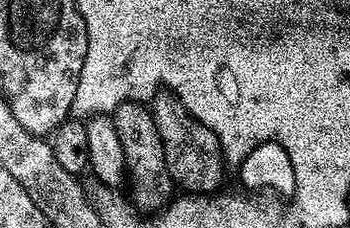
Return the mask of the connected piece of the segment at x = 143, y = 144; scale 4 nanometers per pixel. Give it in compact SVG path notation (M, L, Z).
M125 101L124 104L116 106L112 116L126 160L128 183L130 179L130 185L134 188L134 201L139 205L137 208L161 210L171 200L172 182L166 171L166 160L154 117L145 104L136 101Z

